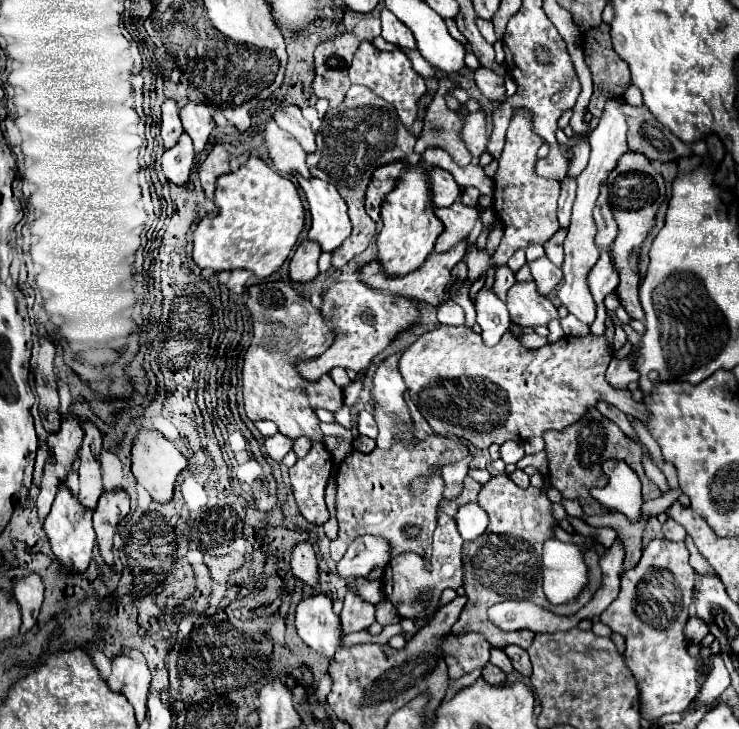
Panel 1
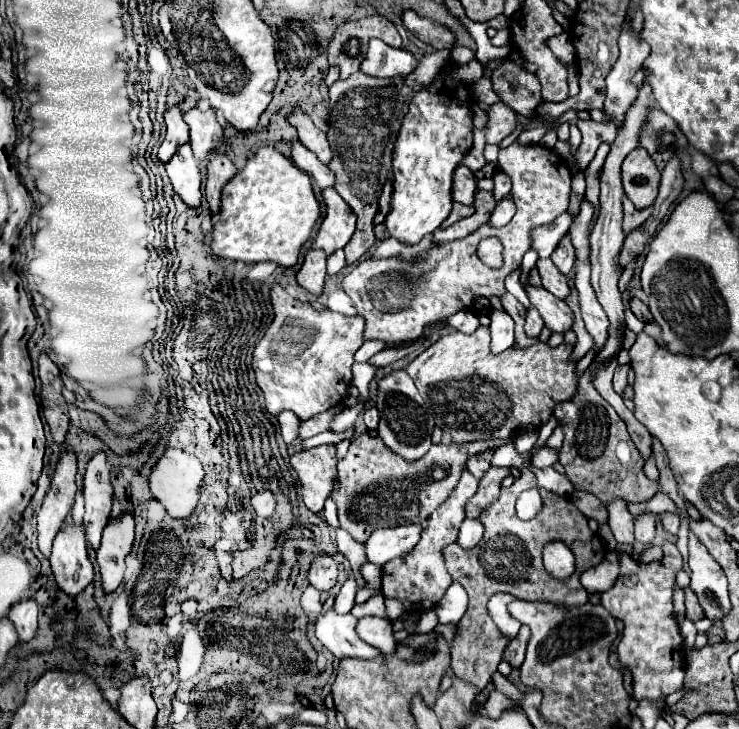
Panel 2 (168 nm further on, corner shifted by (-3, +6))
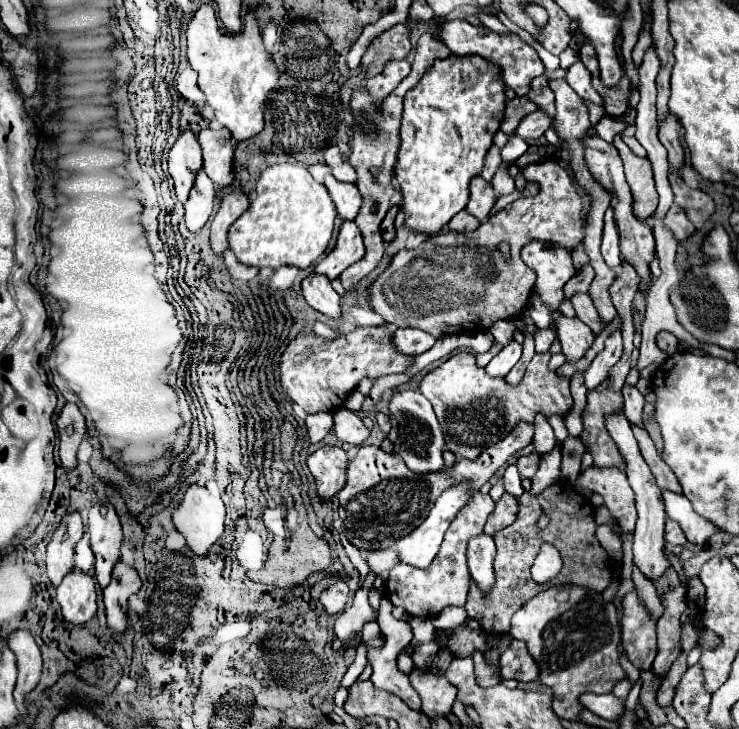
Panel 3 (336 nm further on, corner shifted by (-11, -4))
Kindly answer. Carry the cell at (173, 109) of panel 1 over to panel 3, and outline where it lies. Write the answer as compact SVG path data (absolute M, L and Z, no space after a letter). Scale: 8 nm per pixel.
M183 130L167 154L169 176L175 182L175 192L181 202L185 202L191 182L195 180L195 170L201 168L201 150L197 138L191 130Z

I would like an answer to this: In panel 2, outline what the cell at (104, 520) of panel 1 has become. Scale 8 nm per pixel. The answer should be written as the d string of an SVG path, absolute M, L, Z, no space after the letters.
M123 514L123 520L111 520L103 530L101 546L97 550L97 564L101 572L101 588L105 594L111 594L121 586L125 574L125 558L133 548L133 518Z

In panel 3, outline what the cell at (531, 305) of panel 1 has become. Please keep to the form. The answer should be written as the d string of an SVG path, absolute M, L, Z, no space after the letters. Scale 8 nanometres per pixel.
M561 316L555 322L555 326L557 326L557 340L561 342L567 362L579 360L593 342L593 332L589 330L589 326L579 322L579 318L567 318L567 316Z

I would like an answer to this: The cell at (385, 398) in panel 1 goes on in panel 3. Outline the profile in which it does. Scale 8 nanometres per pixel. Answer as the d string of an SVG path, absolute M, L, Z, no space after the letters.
M401 390L395 392L391 402L389 402L389 418L391 418L391 432L389 432L389 440L395 446L395 454L399 454L407 468L417 472L417 474L425 474L425 472L437 472L443 468L443 432L441 426L437 422L437 416L431 408L431 402L419 392L419 390Z

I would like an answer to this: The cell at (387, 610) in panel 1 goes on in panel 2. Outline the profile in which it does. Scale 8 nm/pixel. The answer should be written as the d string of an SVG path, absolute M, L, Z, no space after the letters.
M385 598L385 606L387 606L387 614L389 614L391 620L399 618L399 616L405 612L403 604L401 604L399 600L393 600L393 598Z

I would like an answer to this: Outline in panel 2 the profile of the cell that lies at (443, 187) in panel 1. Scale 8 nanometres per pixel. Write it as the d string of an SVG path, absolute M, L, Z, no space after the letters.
M459 166L453 176L453 200L471 206L477 192L477 180L467 166Z

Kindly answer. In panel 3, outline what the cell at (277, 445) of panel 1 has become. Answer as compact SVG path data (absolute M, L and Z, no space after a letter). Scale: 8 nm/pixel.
M347 408L335 410L335 414L333 414L333 432L335 432L339 442L351 444L351 446L363 444L369 436L369 430L363 426L363 420Z

